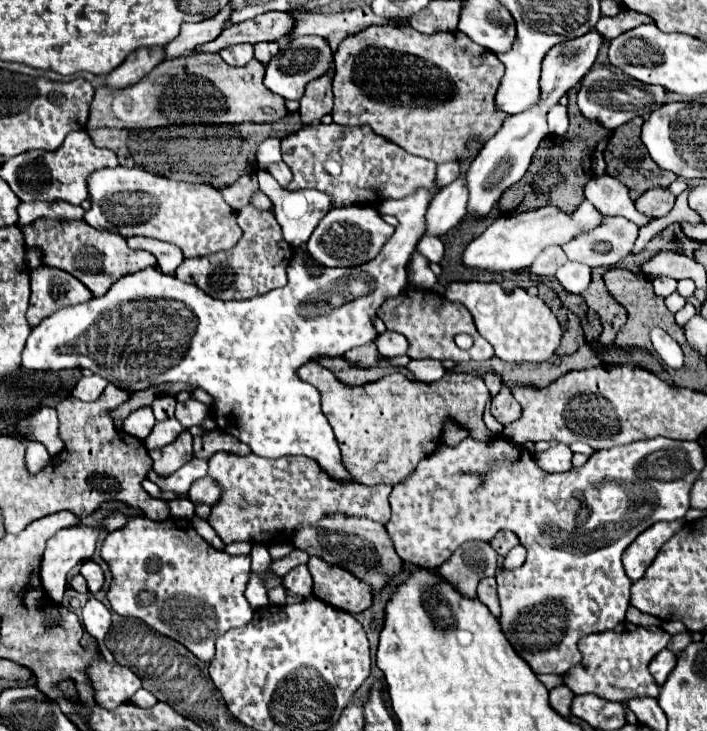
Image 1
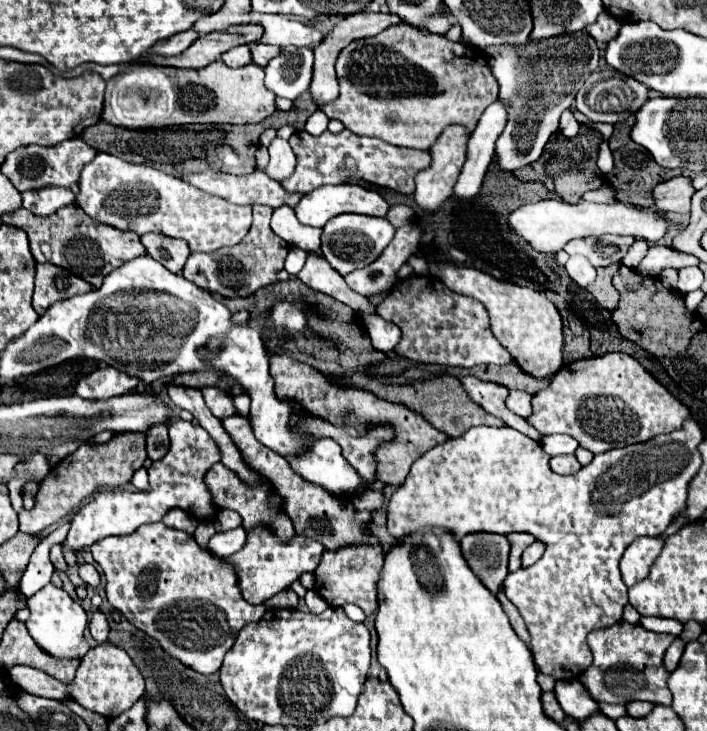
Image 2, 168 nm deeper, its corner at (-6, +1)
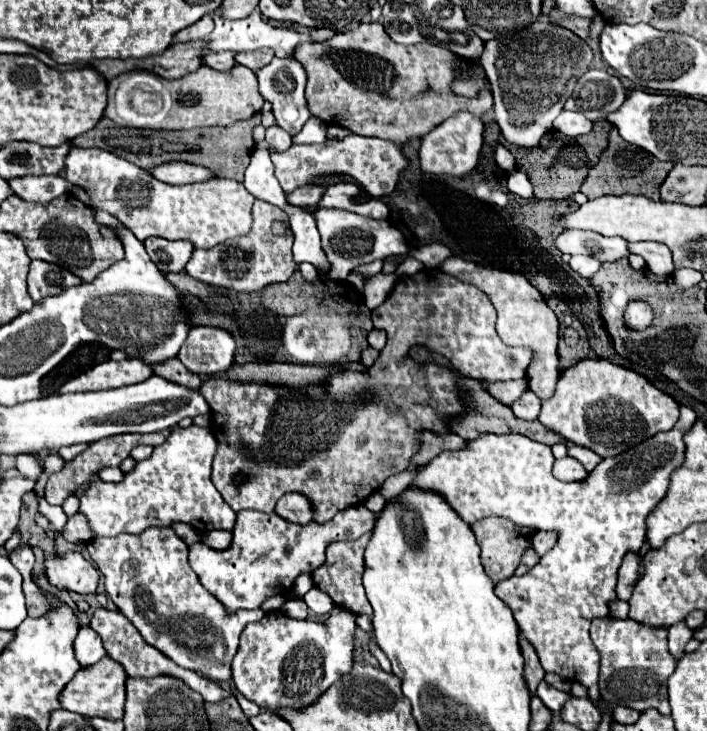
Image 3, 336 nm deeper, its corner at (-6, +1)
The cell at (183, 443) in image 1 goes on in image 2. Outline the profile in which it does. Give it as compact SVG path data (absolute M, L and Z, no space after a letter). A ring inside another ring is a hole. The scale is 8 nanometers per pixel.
M159 423L159 427L151 427L151 431L147 431L147 453L151 461L163 459L163 455L167 455L167 447L169 447L169 437L167 437L167 429L163 429L163 423Z

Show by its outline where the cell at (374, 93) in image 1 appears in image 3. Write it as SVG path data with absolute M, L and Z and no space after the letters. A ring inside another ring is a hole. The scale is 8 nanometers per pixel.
M363 21L363 23L359 23L359 27L355 27L355 29L351 29L351 31L335 33L331 39L327 39L327 41L323 41L323 43L301 43L301 45L293 51L291 57L295 57L295 61L299 61L299 63L303 65L303 69L305 69L305 73L307 73L307 101L309 101L311 113L313 113L315 117L323 119L323 121L329 123L329 125L347 127L347 129L351 129L351 131L357 133L357 135L379 137L379 139L393 141L393 143L397 143L397 145L403 145L403 143L407 143L409 139L415 139L415 137L417 137L417 139L425 137L433 127L437 127L437 125L443 123L449 115L453 115L453 113L457 113L457 111L471 111L473 115L481 117L487 109L493 107L493 97L491 97L489 85L487 85L487 89L485 89L479 97L475 97L475 99L467 99L467 97L459 97L459 95L451 93L451 87L449 87L449 85L451 85L451 81L455 81L455 73L457 73L459 65L463 65L463 63L459 61L459 57L455 57L455 53L451 53L451 51L447 51L447 49L443 49L443 47L439 47L439 45L433 45L433 43L399 45L399 43L395 43L395 41L385 33L385 29L383 29L381 23L365 23L365 21Z

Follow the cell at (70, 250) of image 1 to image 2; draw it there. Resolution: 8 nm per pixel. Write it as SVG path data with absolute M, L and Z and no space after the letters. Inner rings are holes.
M69 205L63 207L47 217L37 217L27 209L17 209L13 213L3 215L3 223L7 225L15 225L19 229L23 229L29 235L29 245L31 245L31 253L35 257L37 263L45 263L47 257L41 251L41 245L49 245L51 249L51 257L49 263L59 265L67 271L71 271L73 275L85 279L87 283L91 283L95 289L99 289L103 285L103 279L115 271L115 267L121 267L123 263L139 257L139 255L147 255L145 247L139 241L137 233L131 231L119 231L115 227L109 227L105 223L97 223L93 221L79 205Z

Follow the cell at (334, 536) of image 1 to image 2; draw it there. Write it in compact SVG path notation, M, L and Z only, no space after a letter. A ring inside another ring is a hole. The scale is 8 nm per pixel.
M241 415L227 417L227 419L223 419L223 427L231 435L233 443L241 449L245 463L251 469L255 469L257 473L261 473L267 481L271 481L275 491L283 497L283 501L285 501L283 509L287 509L287 515L291 517L297 535L311 537L311 539L323 543L323 547L329 551L337 551L341 547L353 545L353 543L369 543L369 537L371 537L369 529L371 529L371 521L373 521L369 511L359 511L353 507L351 501L337 499L331 493L327 493L323 487L313 485L313 483L305 481L303 477L299 477L281 455L263 447L263 443L259 443L255 439L247 417L241 417Z

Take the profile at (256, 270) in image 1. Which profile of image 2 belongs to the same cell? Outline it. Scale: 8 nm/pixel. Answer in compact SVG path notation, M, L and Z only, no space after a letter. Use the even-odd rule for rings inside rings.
M255 205L253 207L253 225L245 239L237 243L235 247L225 247L215 253L191 253L185 267L183 277L187 281L193 281L195 285L209 289L213 295L221 299L237 299L237 297L251 297L257 289L287 281L289 273L285 271L285 257L289 253L289 243L279 239L271 227L271 213L273 209L267 205Z

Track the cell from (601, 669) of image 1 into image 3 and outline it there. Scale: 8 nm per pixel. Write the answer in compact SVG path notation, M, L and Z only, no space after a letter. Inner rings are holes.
M603 617L591 621L591 639L601 655L599 691L605 703L625 705L639 713L657 709L659 713L669 715L667 679L675 671L677 661L667 651L667 629L651 629L631 619Z

